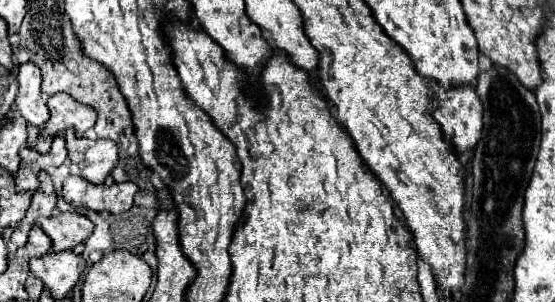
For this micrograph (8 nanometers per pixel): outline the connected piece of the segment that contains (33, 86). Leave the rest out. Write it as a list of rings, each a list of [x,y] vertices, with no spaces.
[[[32,62],[20,64],[18,74],[18,96],[16,96],[16,110],[22,114],[22,118],[32,126],[42,126],[48,122],[48,110],[42,100],[40,92],[40,80],[38,68]]]

